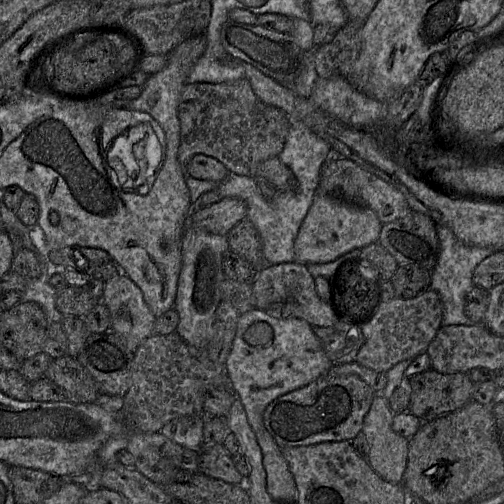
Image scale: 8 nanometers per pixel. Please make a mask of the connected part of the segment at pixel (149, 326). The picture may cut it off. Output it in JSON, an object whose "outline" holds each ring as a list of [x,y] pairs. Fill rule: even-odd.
{"outline":[[[124,273],[105,282],[102,302],[111,317],[111,330],[135,353],[138,346],[154,334],[157,317],[145,302],[141,289]]]}

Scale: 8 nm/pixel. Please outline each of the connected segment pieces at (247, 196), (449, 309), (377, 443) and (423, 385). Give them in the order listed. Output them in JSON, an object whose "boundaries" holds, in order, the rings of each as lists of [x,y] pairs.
{"boundaries":[[[[291,121],[283,150],[278,158],[291,170],[297,180],[297,186],[292,190],[276,190],[271,200],[264,199],[253,177],[229,173],[221,182],[199,180],[191,176],[186,176],[185,178],[190,193],[192,210],[193,204],[198,198],[211,190],[216,191],[222,198],[238,198],[246,203],[246,218],[253,223],[259,233],[262,242],[263,258],[265,263],[269,265],[295,262],[294,240],[312,204],[313,196],[318,189],[321,166],[329,158],[344,157],[336,155],[330,145],[313,133],[306,124]]],[[[437,225],[440,252],[436,265],[431,271],[431,284],[433,290],[440,296],[443,305],[441,327],[451,325],[483,325],[472,322],[464,313],[466,296],[474,288],[472,281],[473,271],[486,257],[497,252],[491,248],[469,246],[460,241],[453,231],[443,225]]],[[[380,393],[375,394],[371,407],[364,417],[361,433],[365,436],[369,447],[367,461],[372,469],[387,482],[401,485],[407,464],[409,440],[393,431],[393,416],[388,400]]],[[[432,368],[409,378],[411,397],[408,412],[423,423],[454,412],[472,401],[474,383],[468,373],[442,374]]]]}

